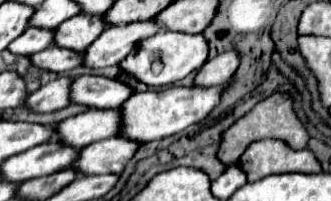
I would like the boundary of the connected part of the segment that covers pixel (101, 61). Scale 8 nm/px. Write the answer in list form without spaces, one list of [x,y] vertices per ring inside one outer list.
[[[131,22],[121,26],[109,26],[87,50],[85,50],[85,66],[103,68],[113,66],[129,56],[129,50],[141,42],[141,38],[149,38],[149,34],[161,32],[157,22]]]

